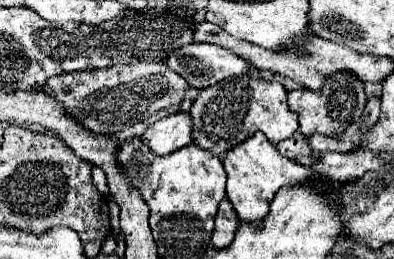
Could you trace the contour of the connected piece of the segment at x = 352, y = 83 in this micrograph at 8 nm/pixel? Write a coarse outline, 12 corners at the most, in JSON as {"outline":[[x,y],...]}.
{"outline":[[329,75],[321,91],[289,91],[303,135],[339,137],[361,117],[361,79]]}

